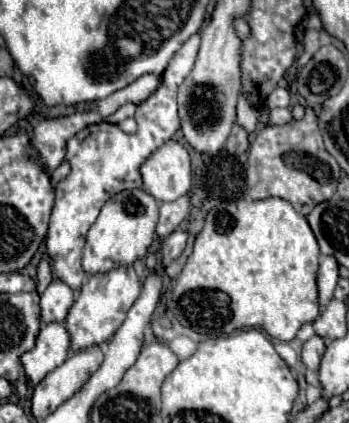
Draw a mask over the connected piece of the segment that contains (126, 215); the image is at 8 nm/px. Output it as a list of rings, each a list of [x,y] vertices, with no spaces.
[[[122,190],[112,196],[100,210],[96,222],[90,226],[84,246],[84,272],[108,272],[118,266],[134,264],[138,258],[144,258],[152,240],[158,222],[158,204],[146,190]]]

